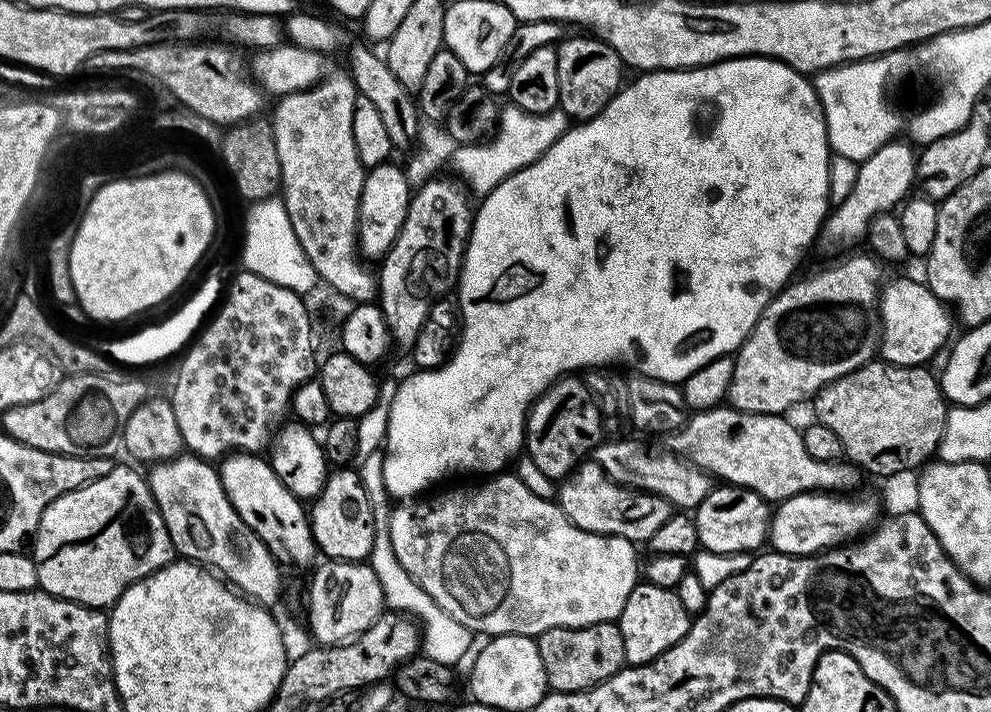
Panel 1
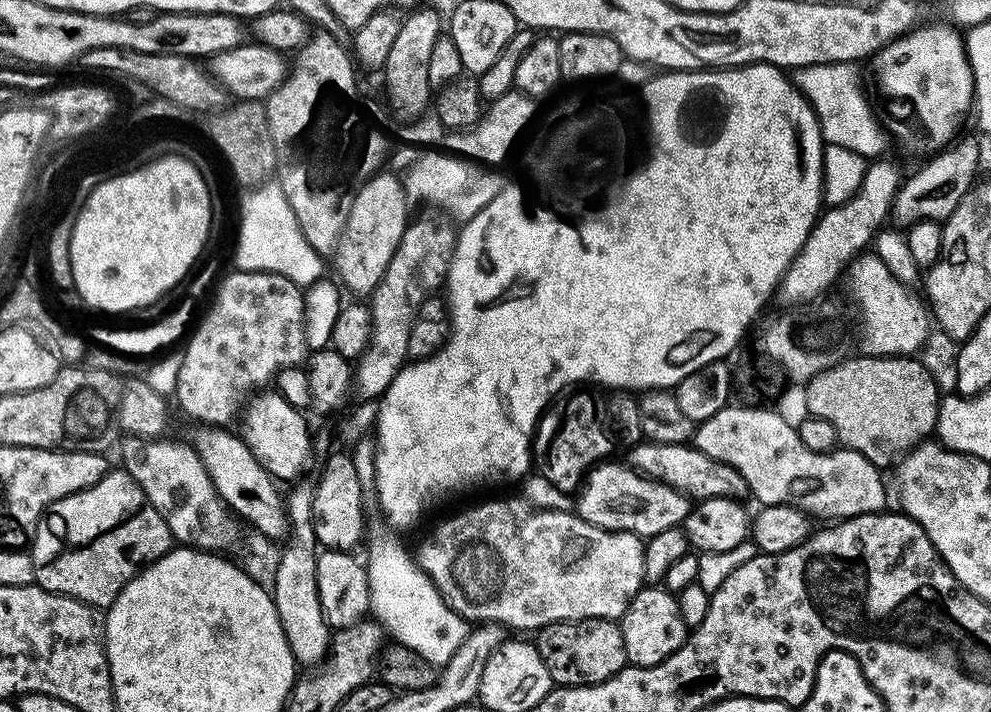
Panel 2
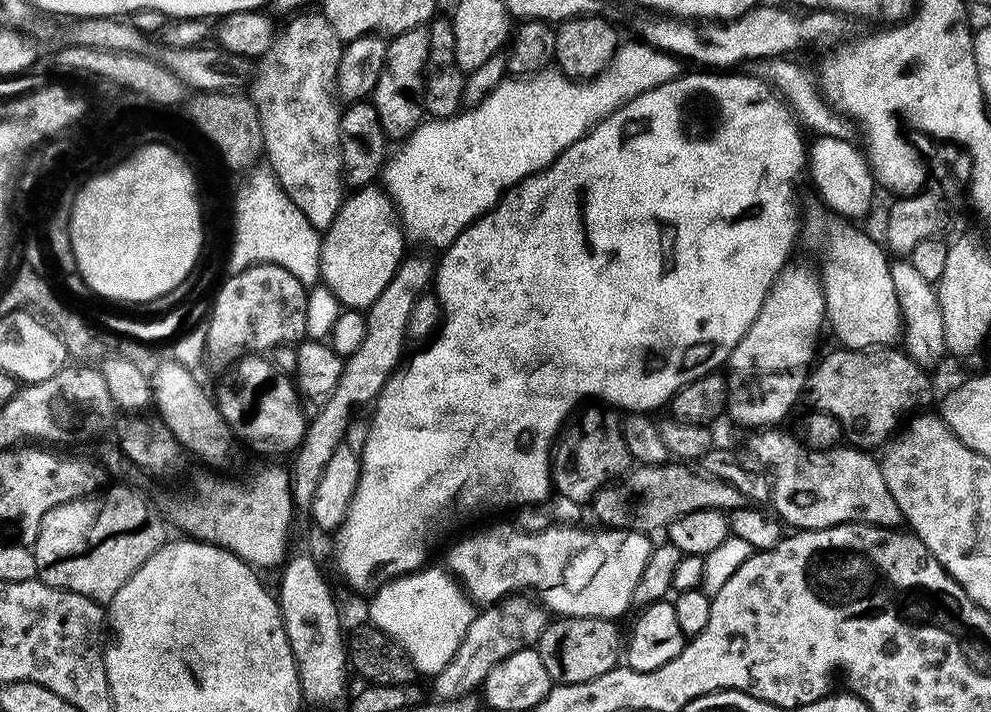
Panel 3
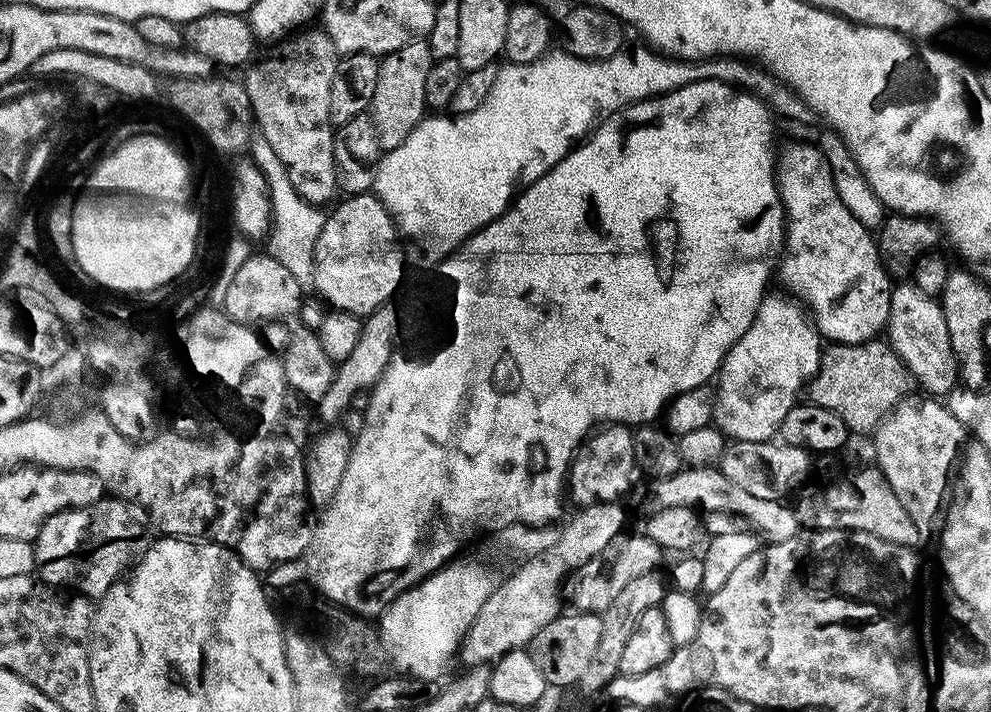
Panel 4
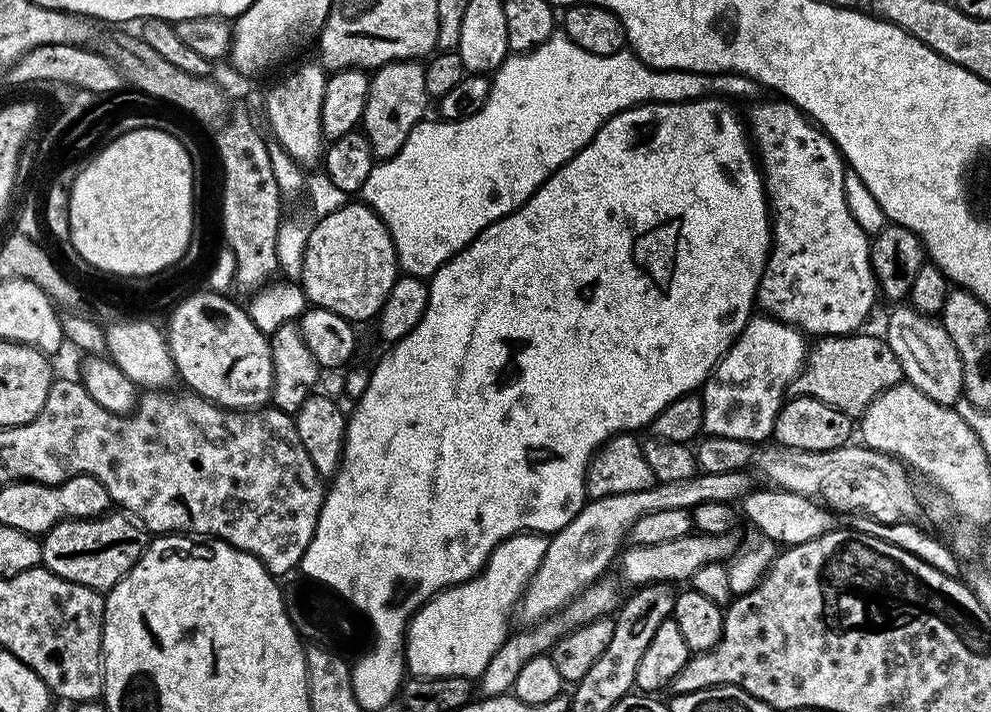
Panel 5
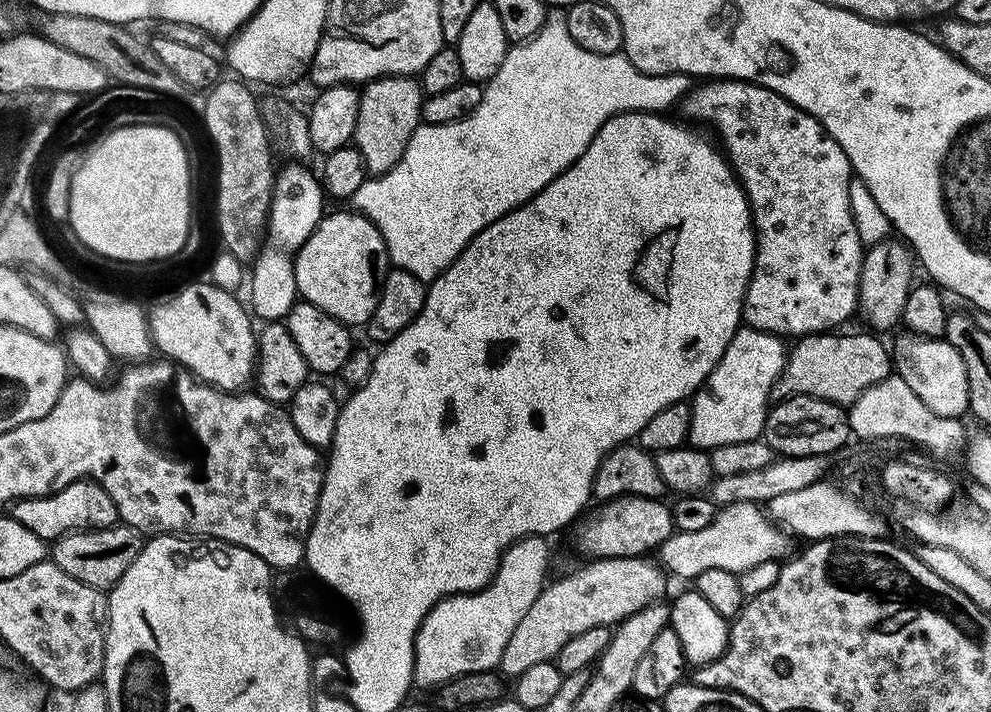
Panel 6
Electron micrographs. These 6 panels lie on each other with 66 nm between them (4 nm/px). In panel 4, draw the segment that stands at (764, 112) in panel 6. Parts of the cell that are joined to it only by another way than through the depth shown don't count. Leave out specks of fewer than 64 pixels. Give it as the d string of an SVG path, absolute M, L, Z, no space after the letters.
M815 143L812 144L788 144L778 152L776 161L776 187L780 189L780 202L784 205L784 215L786 217L786 231L784 233L784 243L782 245L782 255L778 260L778 280L784 283L783 291L789 297L795 298L810 313L811 319L816 325L816 331L820 333L825 341L838 344L865 344L867 340L879 337L885 331L885 324L890 314L891 292L894 284L888 272L884 268L884 261L880 259L878 240L875 235L846 206L842 206L842 198L838 198L838 190L834 186L834 178L830 166L826 162L824 153L820 151Z

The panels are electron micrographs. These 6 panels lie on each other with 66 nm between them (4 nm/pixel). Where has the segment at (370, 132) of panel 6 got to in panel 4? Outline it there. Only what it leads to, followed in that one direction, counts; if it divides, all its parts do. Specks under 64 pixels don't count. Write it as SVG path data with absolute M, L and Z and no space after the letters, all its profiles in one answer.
M427 39L411 40L406 46L389 52L380 60L378 87L374 89L374 98L370 115L374 130L378 130L378 142L381 149L397 148L410 138L410 130L418 126L426 116L425 83L434 59L431 56Z

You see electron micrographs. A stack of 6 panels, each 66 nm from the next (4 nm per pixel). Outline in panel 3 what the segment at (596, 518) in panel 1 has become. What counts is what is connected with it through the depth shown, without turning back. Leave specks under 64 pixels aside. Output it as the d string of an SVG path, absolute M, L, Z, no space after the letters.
M684 462L636 466L615 482L603 487L590 503L590 510L601 520L605 529L622 528L630 532L653 534L667 529L682 514L694 510L718 508L731 510L741 507L740 492L722 480L705 475L700 470L691 472Z

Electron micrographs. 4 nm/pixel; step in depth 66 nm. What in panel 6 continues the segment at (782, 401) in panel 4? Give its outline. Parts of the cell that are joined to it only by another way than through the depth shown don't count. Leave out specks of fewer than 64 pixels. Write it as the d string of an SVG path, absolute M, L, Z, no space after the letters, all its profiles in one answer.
M741 326L726 346L722 358L712 373L691 397L687 443L701 450L728 446L730 442L750 442L764 435L764 423L773 399L772 387L777 387L789 349L785 341L773 332Z

